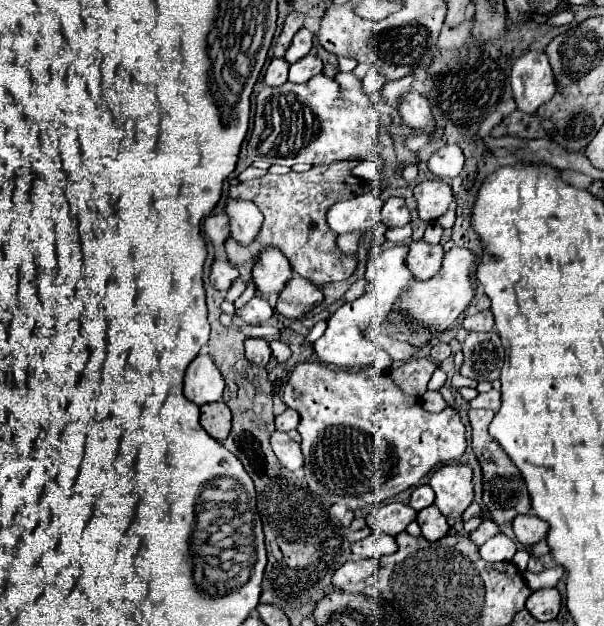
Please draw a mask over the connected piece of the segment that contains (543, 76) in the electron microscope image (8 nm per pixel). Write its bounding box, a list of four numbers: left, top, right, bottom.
[511,50,555,114]

